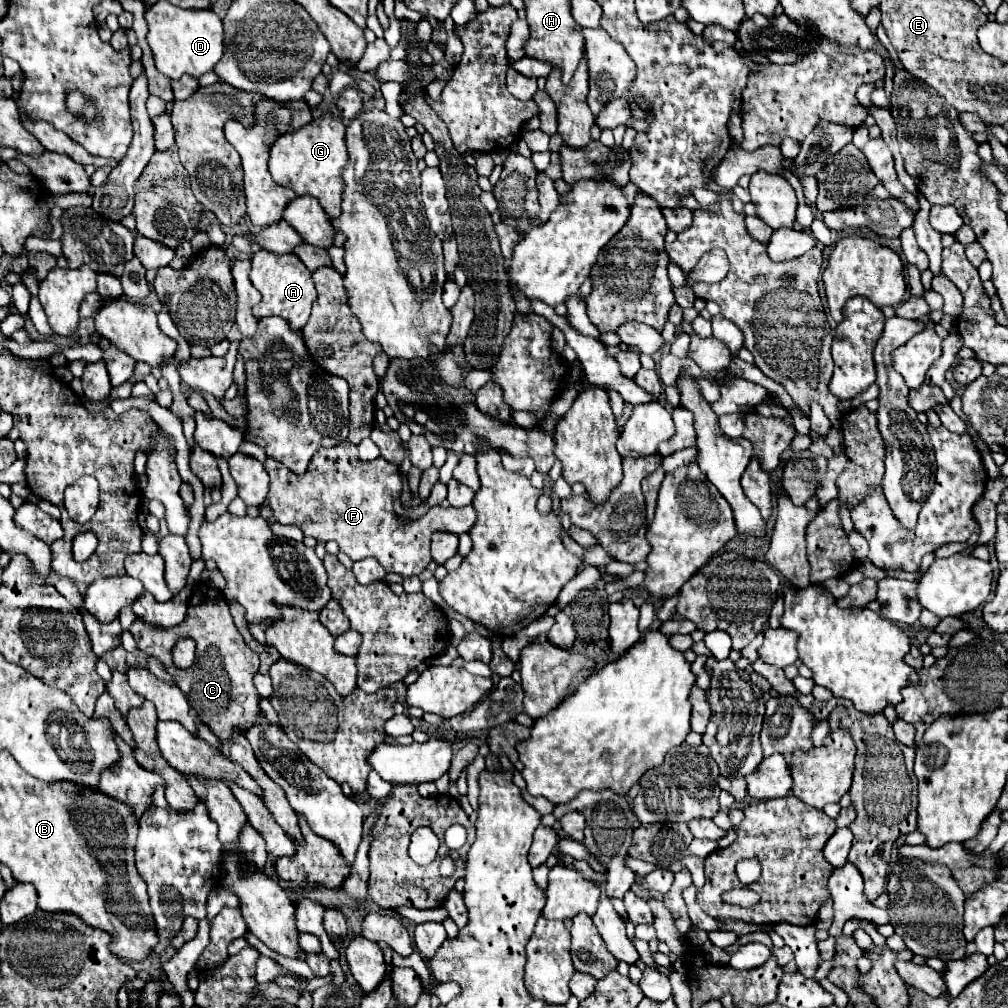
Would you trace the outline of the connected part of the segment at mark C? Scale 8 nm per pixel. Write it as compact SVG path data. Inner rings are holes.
M200 583L188 605L186 619L180 625L160 627L136 617L136 621L130 627L130 633L134 635L138 647L146 655L158 657L164 663L164 667L176 677L180 691L186 695L190 707L196 711L200 721L204 721L214 735L228 737L228 733L232 733L234 727L248 729L248 725L256 723L254 715L260 711L260 707L258 691L252 683L252 677L254 673L258 673L260 661L258 655L244 643L244 639L236 631L232 615L228 613L228 605L220 595L222 591ZM182 637L196 639L196 661L190 669L174 667L170 657L170 649Z

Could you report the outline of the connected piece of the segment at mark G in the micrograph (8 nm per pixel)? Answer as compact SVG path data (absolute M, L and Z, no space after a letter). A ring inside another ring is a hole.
M324 113L320 119L304 125L302 129L280 135L278 141L272 145L268 159L272 179L278 185L290 187L298 195L316 197L328 215L338 217L344 193L342 171L348 163L348 149L344 135L346 125L332 113Z

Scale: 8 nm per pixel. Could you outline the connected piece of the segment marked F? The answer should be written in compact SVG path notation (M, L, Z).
M348 441L340 443L332 449L320 449L320 453L316 453L316 457L312 457L308 471L302 475L292 473L288 467L280 465L278 461L274 463L272 459L264 461L264 469L270 475L268 503L274 509L274 519L278 523L296 525L302 529L302 533L306 537L314 537L316 541L336 541L340 545L340 551L344 551L352 561L358 561L364 557L376 557L386 571L394 571L404 577L420 575L426 569L426 565L432 561L432 557L430 557L432 533L436 533L436 531L446 531L446 533L454 533L454 535L468 533L468 529L476 521L476 511L472 509L472 505L446 507L446 509L436 505L436 507L428 509L426 519L416 519L416 521L404 523L394 511L394 501L402 493L402 477L400 477L398 465L390 463L382 457L378 457L374 461L360 461L356 445L352 445Z

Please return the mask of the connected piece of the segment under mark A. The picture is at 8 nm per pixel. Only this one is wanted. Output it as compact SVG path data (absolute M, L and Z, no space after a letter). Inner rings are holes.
M260 249L258 253L252 255L250 281L262 293L262 301L256 305L256 309L252 309L258 319L268 315L278 315L286 319L294 329L302 329L308 323L312 305L318 299L318 293L312 281L312 273L306 269L300 257L296 257L294 253L276 255L268 249Z

